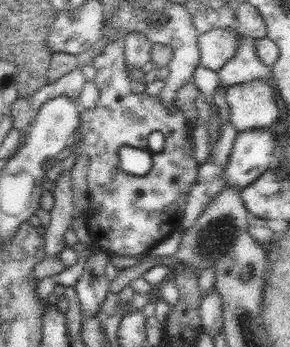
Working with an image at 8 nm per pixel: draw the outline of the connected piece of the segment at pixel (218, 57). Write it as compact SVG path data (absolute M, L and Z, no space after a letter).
M213 28L200 34L197 43L200 65L217 72L237 53L241 40L236 31Z

